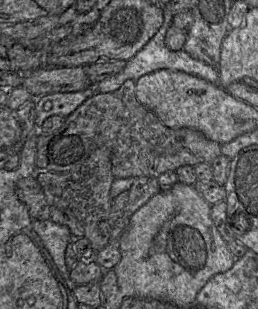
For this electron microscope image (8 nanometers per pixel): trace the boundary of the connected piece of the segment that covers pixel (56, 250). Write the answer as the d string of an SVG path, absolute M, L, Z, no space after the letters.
M33 220L33 230L41 239L44 247L49 252L54 264L66 281L68 287L73 291L76 284L70 277L70 271L65 263L65 251L67 245L75 238L69 228L65 225L57 224L52 220Z

